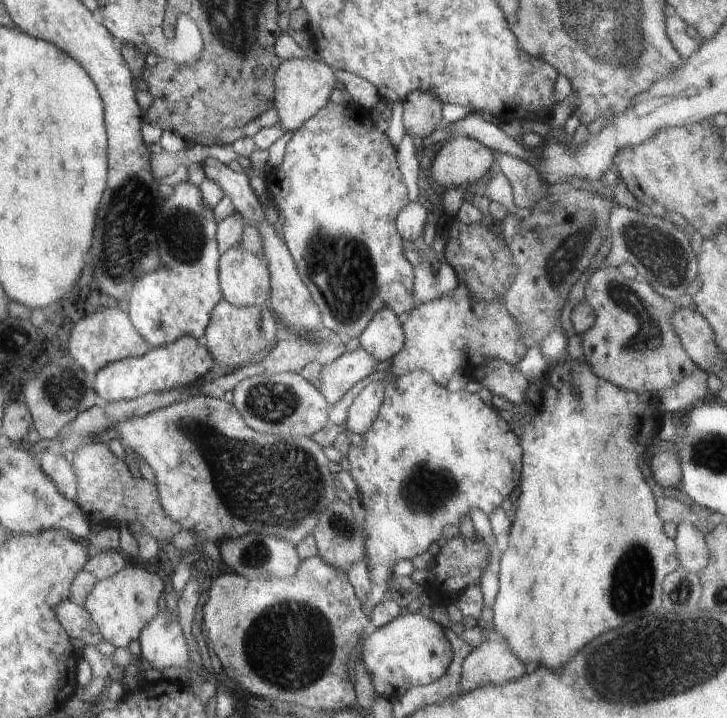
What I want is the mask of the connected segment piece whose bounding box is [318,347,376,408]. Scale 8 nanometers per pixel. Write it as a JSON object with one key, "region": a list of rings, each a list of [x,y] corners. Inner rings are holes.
{"region":[[[362,347],[346,352],[333,363],[323,365],[319,391],[326,398],[330,408],[360,380],[372,374],[376,360]]]}

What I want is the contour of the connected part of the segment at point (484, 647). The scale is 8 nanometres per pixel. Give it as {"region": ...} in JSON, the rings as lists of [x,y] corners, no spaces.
{"region":[[[485,634],[484,642],[472,649],[462,665],[462,688],[474,690],[484,684],[506,684],[524,676],[524,664],[518,662],[502,637]]]}

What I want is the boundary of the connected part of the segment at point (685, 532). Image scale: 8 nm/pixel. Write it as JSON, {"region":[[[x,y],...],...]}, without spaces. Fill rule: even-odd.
{"region":[[[676,524],[677,533],[674,538],[678,548],[680,566],[688,572],[700,572],[706,566],[708,550],[706,550],[705,533],[700,532],[692,524]]]}

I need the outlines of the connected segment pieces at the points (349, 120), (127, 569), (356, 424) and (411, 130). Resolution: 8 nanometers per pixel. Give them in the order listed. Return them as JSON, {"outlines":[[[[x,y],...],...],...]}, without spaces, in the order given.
{"outlines":[[[[328,101],[318,111],[318,114],[309,118],[298,130],[293,132],[286,145],[283,162],[277,168],[277,171],[278,184],[276,184],[276,188],[280,190],[280,193],[271,196],[271,200],[275,202],[285,218],[284,224],[278,227],[280,235],[289,248],[302,282],[308,288],[312,300],[318,305],[323,325],[328,330],[343,336],[345,339],[351,339],[360,336],[361,332],[370,324],[374,315],[383,308],[388,307],[397,316],[402,317],[410,309],[418,306],[413,297],[413,266],[402,254],[402,238],[398,234],[395,225],[397,214],[410,202],[408,200],[408,190],[406,190],[406,183],[402,179],[398,162],[396,162],[396,148],[392,146],[392,142],[390,142],[390,138],[386,136],[386,133],[380,132],[380,129],[375,127],[371,111],[354,104],[342,105]]],[[[128,561],[126,566],[113,576],[96,581],[83,607],[98,626],[103,640],[107,640],[116,648],[119,646],[124,648],[129,645],[129,642],[137,641],[142,629],[159,613],[158,600],[163,590],[164,584],[159,575],[136,566],[134,561]]],[[[382,382],[367,385],[355,397],[347,411],[346,430],[351,434],[365,435],[374,424],[382,406],[385,387]]],[[[412,92],[402,102],[402,106],[404,108],[402,124],[405,133],[413,139],[428,138],[445,124],[442,117],[442,102],[434,94]]]]}

